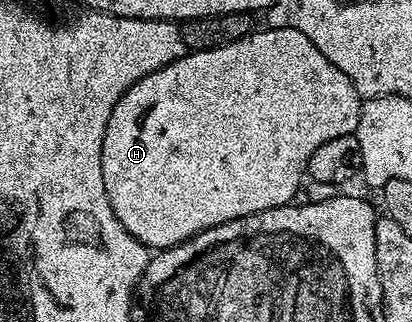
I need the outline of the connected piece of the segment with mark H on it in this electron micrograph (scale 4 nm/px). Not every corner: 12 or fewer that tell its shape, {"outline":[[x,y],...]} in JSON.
{"outline":[[294,27],[119,97],[103,189],[150,249],[292,204],[363,100]]}

